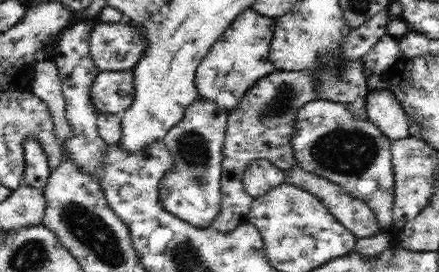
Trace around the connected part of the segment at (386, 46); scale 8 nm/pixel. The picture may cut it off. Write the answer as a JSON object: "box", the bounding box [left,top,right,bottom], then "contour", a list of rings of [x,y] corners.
{"box":[361,35,402,78],"contour":[[[384,35],[361,58],[361,67],[364,78],[380,74],[390,65],[393,65],[402,56],[398,41],[393,35]]]}

